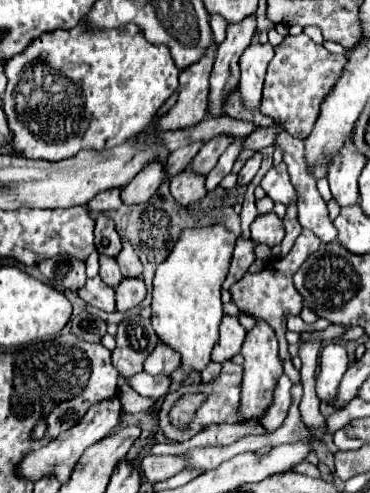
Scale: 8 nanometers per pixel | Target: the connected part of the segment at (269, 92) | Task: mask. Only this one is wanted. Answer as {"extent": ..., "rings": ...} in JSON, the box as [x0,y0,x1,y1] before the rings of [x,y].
{"extent":[261,34,347,140],"rings":[[[305,34],[285,36],[285,40],[275,46],[275,56],[267,68],[261,112],[271,116],[275,122],[281,122],[291,136],[305,140],[305,136],[309,136],[309,128],[313,128],[313,120],[317,120],[319,104],[337,82],[337,76],[341,76],[345,60],[347,58],[343,54],[327,52]]]}

